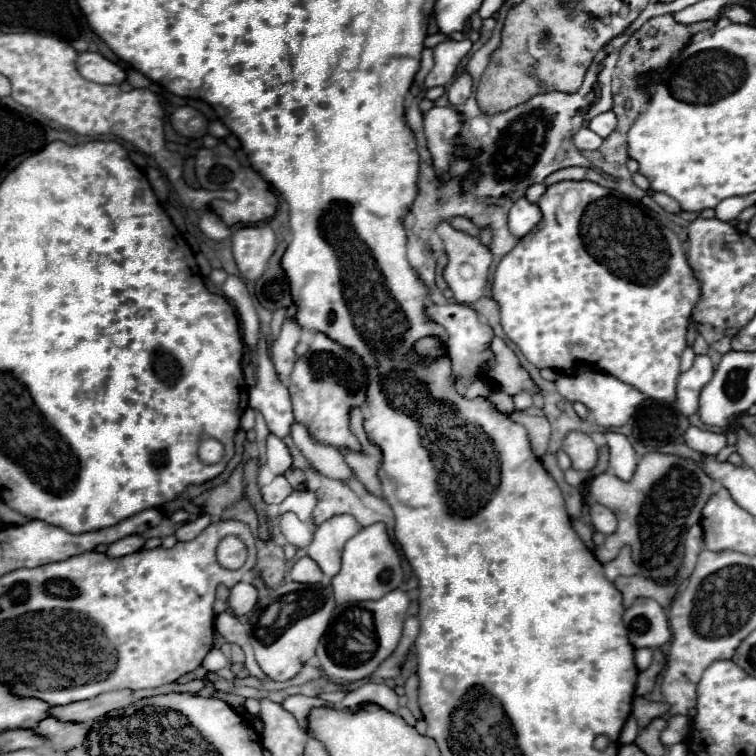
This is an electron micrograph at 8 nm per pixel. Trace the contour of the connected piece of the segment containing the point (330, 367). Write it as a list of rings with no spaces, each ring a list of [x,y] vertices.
[[[315,334],[307,354],[303,354],[289,376],[289,396],[293,404],[293,414],[297,422],[307,424],[313,438],[327,442],[331,446],[347,446],[349,450],[359,450],[357,438],[349,432],[349,408],[365,404],[367,380],[363,374],[363,364],[355,354],[335,346],[325,334]]]

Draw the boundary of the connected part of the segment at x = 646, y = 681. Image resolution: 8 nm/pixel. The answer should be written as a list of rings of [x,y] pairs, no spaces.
[[[655,652],[653,664],[647,670],[639,672],[639,676],[637,676],[637,686],[635,686],[635,694],[637,696],[645,696],[647,692],[653,690],[657,674],[663,670],[663,666],[665,666],[665,656],[661,652]]]

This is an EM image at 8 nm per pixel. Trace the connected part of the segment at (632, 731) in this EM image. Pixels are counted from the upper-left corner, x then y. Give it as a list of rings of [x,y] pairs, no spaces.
[[[629,716],[629,718],[627,718],[627,722],[625,722],[625,726],[623,726],[623,730],[621,730],[619,744],[621,744],[621,746],[625,746],[625,744],[635,742],[637,734],[639,734],[639,728],[637,728],[637,722],[635,722],[635,716]]]

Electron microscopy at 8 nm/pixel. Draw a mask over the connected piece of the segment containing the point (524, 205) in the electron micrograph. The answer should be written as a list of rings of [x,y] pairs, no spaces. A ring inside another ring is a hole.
[[[519,198],[509,210],[509,232],[515,238],[523,238],[537,226],[539,218],[541,218],[539,206],[527,202],[525,198]]]

